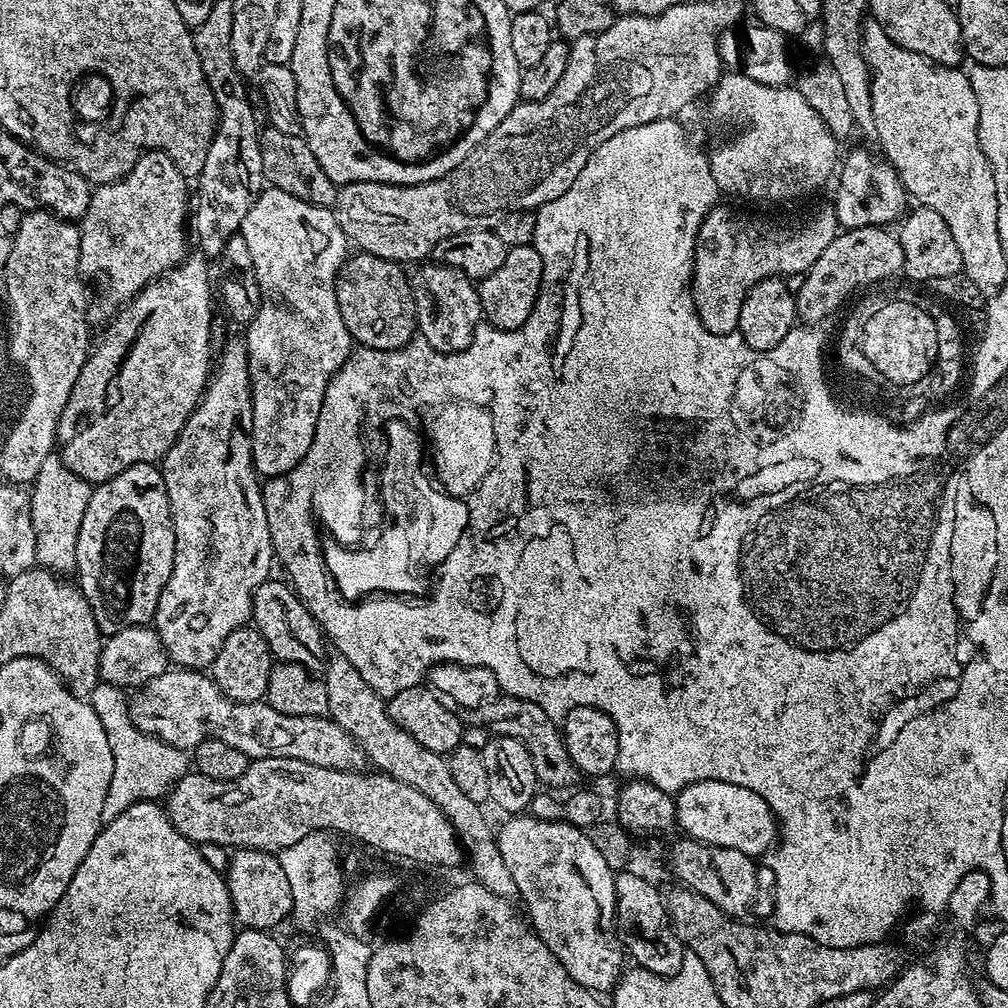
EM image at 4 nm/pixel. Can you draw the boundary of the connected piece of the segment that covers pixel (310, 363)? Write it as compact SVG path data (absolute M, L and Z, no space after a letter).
M268 186L256 197L254 206L242 218L239 239L243 240L246 250L250 254L250 262L254 266L254 274L258 278L258 290L260 291L260 305L258 314L246 326L246 343L248 346L248 377L252 383L252 467L264 478L283 478L308 456L310 446L316 439L316 427L318 426L318 414L322 410L322 402L326 394L326 386L332 381L333 374L338 371L348 360L349 352L353 351L354 341L352 335L346 330L342 322L342 314L338 310L338 298L336 297L336 275L340 265L344 263L350 252L350 241L336 221L335 211L328 208L320 208L317 204L311 204L309 200L294 198L286 194L284 190Z

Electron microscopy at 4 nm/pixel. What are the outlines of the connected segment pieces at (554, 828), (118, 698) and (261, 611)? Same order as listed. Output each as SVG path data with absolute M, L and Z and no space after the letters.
M512 814L505 820L508 821L501 828L498 828L496 832L498 850L502 854L502 859L505 860L507 868L510 870L510 875L514 878L514 886L516 887L519 899L524 899L524 904L528 907L526 916L530 921L532 931L539 934L542 942L546 942L546 946L552 951L554 958L558 958L558 962L562 962L566 974L570 974L570 978L574 978L574 982L578 982L583 988L597 994L604 994L604 991L607 993L609 990L615 989L626 968L626 963L624 964L626 953L624 945L620 942L620 937L616 935L616 891L614 890L616 877L614 870L610 866L606 866L602 854L598 854L594 842L590 842L588 833L583 828L576 828L573 824L565 824L563 820L539 820L537 816L531 814Z
M101 682L92 691L90 703L94 714L98 714L98 722L102 722L102 726L106 730L106 739L110 742L110 754L114 754L114 774L110 778L110 790L106 790L106 802L102 806L102 821L107 822L118 818L139 800L155 801L157 798L163 797L172 785L177 784L183 776L188 775L190 760L189 757L188 760L184 757L187 756L185 749L170 746L166 742L162 742L160 737L151 736L138 730L138 726L134 726L132 721L129 697L121 689L116 688L113 684Z
M269 578L252 595L251 623L266 638L273 657L281 664L297 664L313 674L323 673L326 663L326 637L320 623L296 595L291 583Z

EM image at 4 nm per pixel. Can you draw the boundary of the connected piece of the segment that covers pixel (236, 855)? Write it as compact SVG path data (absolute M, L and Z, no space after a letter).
M237 848L231 853L226 869L228 893L234 905L234 916L248 930L276 930L287 916L293 915L290 881L282 871L279 855L262 850Z

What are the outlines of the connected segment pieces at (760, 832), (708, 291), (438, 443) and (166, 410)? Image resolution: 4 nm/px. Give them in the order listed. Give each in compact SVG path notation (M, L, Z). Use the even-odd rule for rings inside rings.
M699 780L687 784L674 796L676 802L676 824L685 837L701 840L719 848L733 848L742 854L759 858L771 849L778 840L776 814L761 796L746 786L717 780Z
M724 202L717 203L716 207L711 208L706 214L698 230L696 257L692 267L692 297L694 306L702 318L702 326L706 326L706 330L714 334L730 334L737 331L742 302L754 285L771 276L799 277L807 272L810 266L814 266L814 262L818 262L818 254L822 254L822 250L826 250L826 246L834 242L836 235L838 235L836 210L832 206L814 213L809 218L808 224L800 224L797 228L771 228L770 225L763 224L752 216L743 216L742 213L727 208Z
M469 401L450 402L441 408L432 430L434 474L445 492L464 500L471 497L495 463L493 418L485 405Z
M199 254L185 255L184 259L171 268L169 272L152 280L141 292L136 293L127 301L128 304L112 320L112 325L104 332L104 337L100 340L100 345L93 347L88 353L88 361L80 367L78 378L74 382L74 390L64 407L64 414L60 418L59 439L62 443L58 448L58 455L66 468L78 478L85 480L87 484L93 486L104 484L107 480L112 480L118 474L122 474L126 469L133 468L136 464L156 464L163 457L164 453L172 447L180 431L184 428L184 423L192 415L193 410L200 402L210 375L210 356L208 360L208 342L212 338L212 304L214 308L214 280L208 277L209 261ZM88 416L88 428L81 432L76 432L76 427L80 424L80 419Z

